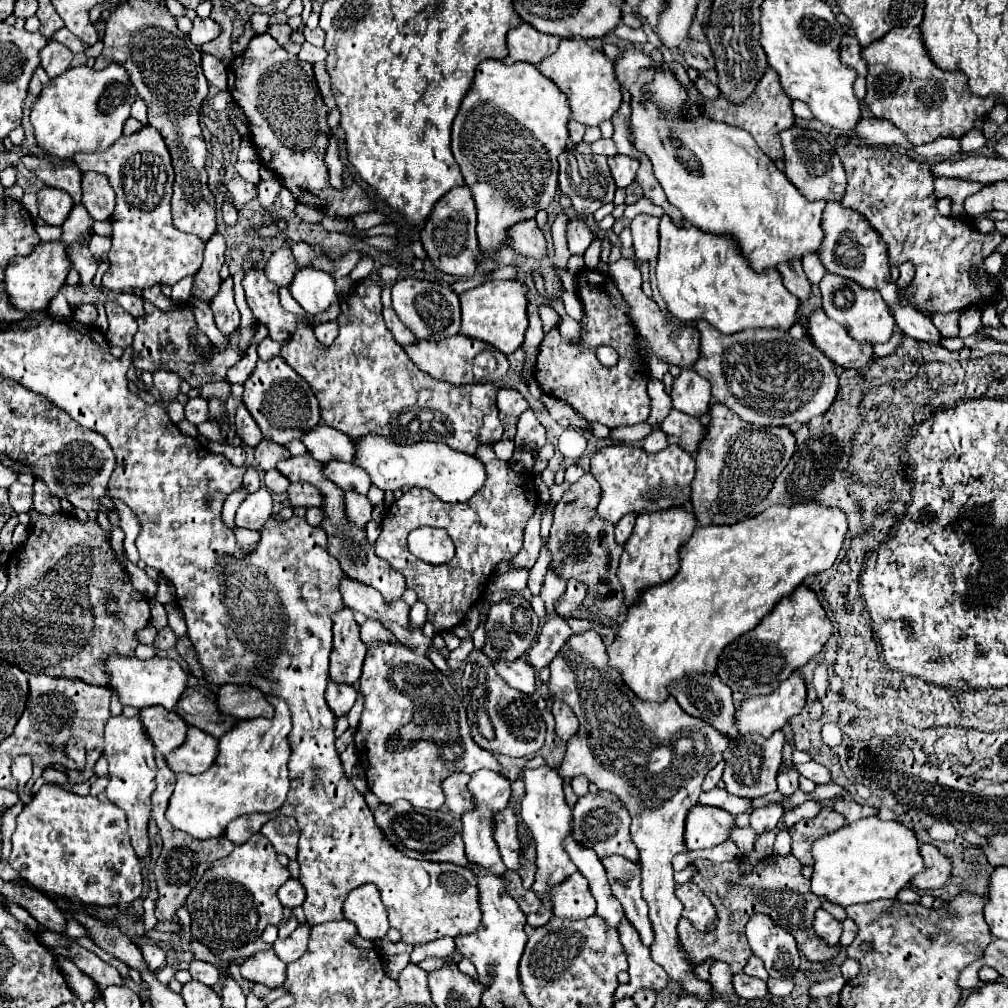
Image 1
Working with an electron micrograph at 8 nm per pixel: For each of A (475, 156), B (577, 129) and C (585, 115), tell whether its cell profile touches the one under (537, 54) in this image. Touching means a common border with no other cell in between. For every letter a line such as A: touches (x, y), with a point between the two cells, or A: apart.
A: touches (518, 62)
B: apart
C: touches (550, 54)

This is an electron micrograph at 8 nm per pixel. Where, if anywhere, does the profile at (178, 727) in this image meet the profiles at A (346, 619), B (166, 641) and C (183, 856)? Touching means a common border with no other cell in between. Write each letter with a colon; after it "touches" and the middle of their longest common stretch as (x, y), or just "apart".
A: apart
B: apart
C: touches (160, 752)

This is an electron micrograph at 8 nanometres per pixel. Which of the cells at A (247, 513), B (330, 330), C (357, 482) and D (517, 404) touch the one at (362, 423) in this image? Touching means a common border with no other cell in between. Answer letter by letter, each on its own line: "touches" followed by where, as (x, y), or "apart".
A: apart
B: touches (332, 342)
C: apart
D: touches (496, 401)

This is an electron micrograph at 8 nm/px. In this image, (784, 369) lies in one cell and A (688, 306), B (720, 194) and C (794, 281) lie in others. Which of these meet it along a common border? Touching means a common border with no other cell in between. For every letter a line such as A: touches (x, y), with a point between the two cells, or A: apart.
A: touches (740, 330)
B: apart
C: apart

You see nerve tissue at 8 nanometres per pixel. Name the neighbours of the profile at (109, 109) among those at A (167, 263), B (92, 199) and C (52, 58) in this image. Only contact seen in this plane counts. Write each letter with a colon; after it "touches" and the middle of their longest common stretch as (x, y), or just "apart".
A: touches (96, 150)
B: apart
C: touches (61, 73)

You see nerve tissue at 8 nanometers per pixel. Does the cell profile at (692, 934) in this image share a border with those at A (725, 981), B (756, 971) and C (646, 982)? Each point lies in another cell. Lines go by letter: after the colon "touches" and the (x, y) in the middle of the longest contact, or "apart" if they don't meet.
A: touches (726, 963)
B: touches (746, 962)
C: apart

